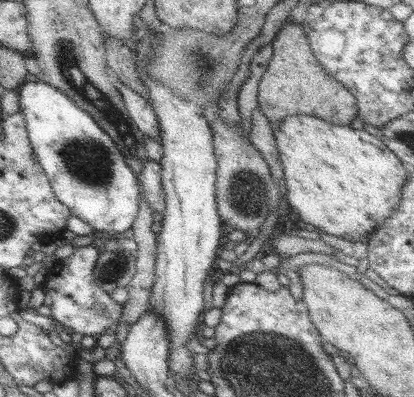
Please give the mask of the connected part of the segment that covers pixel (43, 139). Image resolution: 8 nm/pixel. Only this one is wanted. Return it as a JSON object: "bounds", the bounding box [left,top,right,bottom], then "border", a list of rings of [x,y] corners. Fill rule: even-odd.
{"bounds":[17,80,141,235],"border":[[[38,80],[28,81],[17,89],[17,94],[33,154],[36,154],[54,196],[71,210],[72,215],[78,216],[96,231],[117,232],[120,235],[130,229],[139,209],[141,187],[114,140],[106,135],[86,110],[79,108],[67,94],[52,85]]]}

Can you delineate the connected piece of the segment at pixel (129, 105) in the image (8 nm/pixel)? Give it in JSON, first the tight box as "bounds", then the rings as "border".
{"bounds":[116,82,160,140],"border":[[[118,82],[116,84],[126,108],[126,113],[130,120],[134,122],[134,126],[138,128],[138,132],[145,138],[152,140],[160,140],[160,125],[158,125],[158,117],[154,113],[154,109],[148,100],[134,92],[129,86]]]}

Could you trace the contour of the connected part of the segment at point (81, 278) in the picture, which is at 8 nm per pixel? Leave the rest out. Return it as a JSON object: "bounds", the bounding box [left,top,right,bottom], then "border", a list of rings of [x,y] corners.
{"bounds":[42,246,123,336],"border":[[[94,246],[76,248],[74,254],[67,259],[57,260],[50,268],[42,289],[50,296],[52,304],[49,305],[52,319],[58,326],[62,326],[69,332],[78,332],[84,336],[100,334],[116,325],[121,317],[123,306],[102,290],[95,281],[93,275],[96,262],[99,260],[99,252]]]}

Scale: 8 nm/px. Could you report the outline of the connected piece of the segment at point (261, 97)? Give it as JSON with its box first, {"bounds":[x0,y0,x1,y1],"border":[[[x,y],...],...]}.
{"bounds":[258,21,357,127],"border":[[[286,21],[272,42],[273,55],[258,86],[258,107],[262,114],[278,127],[286,117],[306,115],[330,124],[348,126],[357,118],[356,97],[334,80],[318,62],[300,21]]]}

